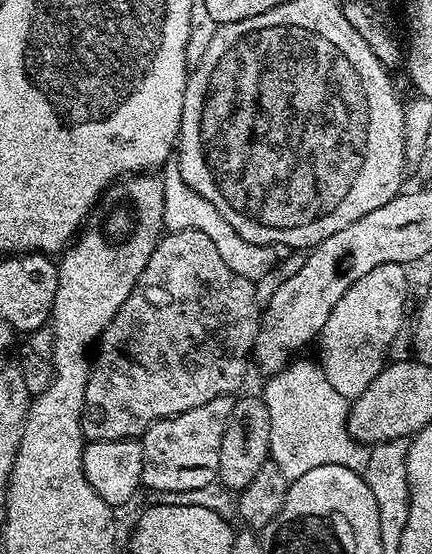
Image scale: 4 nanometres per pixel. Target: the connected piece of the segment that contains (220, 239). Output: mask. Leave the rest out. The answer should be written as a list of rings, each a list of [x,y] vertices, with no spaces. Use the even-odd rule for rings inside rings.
[[[178,172],[164,173],[162,180],[165,192],[164,231],[196,230],[204,236],[209,236],[209,240],[213,240],[213,245],[217,248],[217,253],[225,260],[225,264],[229,264],[229,268],[233,268],[233,272],[237,272],[237,276],[245,276],[254,283],[279,265],[281,261],[280,247],[253,244],[249,240],[237,236],[237,232],[233,232],[233,224],[229,224],[229,220],[225,220],[225,216],[221,216],[221,212],[217,212],[217,208],[213,204],[209,204],[209,200],[205,200],[205,196],[197,196],[197,192],[193,192],[193,188],[189,188],[189,184],[185,184],[185,180]]]

